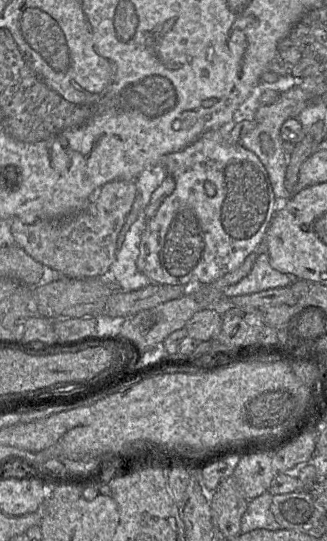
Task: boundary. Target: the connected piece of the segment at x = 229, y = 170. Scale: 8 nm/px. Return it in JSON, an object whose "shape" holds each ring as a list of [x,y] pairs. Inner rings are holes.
{"shape":[[[218,130],[208,131],[183,150],[166,155],[162,159],[161,165],[165,168],[167,175],[175,180],[175,189],[162,202],[155,215],[147,221],[146,228],[141,236],[137,268],[151,283],[159,285],[208,285],[213,283],[238,268],[245,258],[264,240],[265,233],[276,212],[277,203],[267,171],[253,152],[246,150],[239,144],[227,143]],[[207,181],[211,182],[215,187],[213,197],[208,197],[204,191],[204,183]]]}

